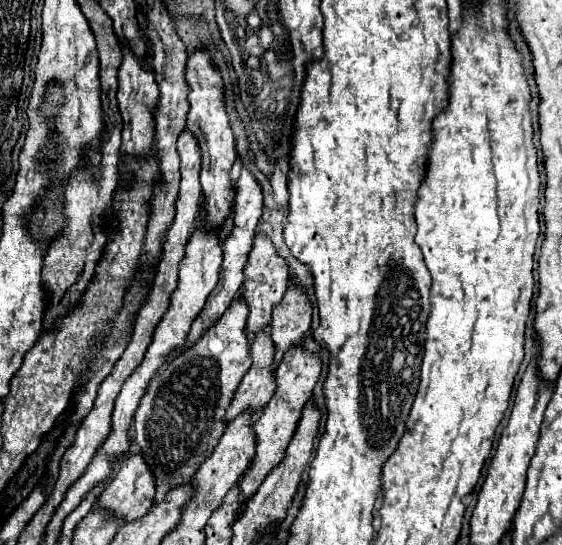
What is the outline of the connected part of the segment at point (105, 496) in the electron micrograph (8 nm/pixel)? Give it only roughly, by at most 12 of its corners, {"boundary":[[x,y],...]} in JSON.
{"boundary":[[136,452],[98,504],[124,522],[150,510],[154,476]]}

